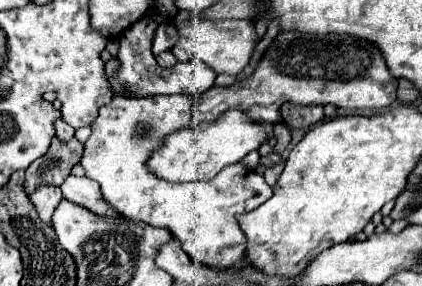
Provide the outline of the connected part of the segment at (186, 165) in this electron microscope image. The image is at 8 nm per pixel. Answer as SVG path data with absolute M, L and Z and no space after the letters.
M241 108L227 110L213 122L201 122L197 126L169 134L165 138L165 144L151 154L149 168L153 174L169 182L213 180L225 166L237 164L249 152L259 150L263 142L267 142L267 130L263 124L253 122Z

